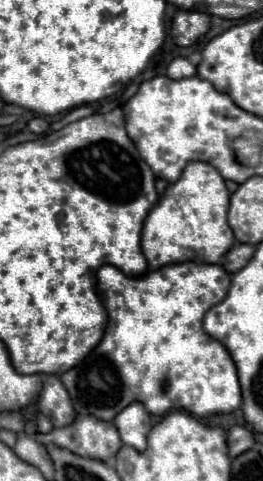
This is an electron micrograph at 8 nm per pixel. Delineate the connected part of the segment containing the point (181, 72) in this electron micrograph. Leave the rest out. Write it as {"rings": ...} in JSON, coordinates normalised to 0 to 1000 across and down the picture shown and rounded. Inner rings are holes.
{"rings":[[[662,121],[631,146],[631,158],[646,158],[654,166],[684,166],[738,154],[745,154],[745,137],[722,133],[707,121]]]}

